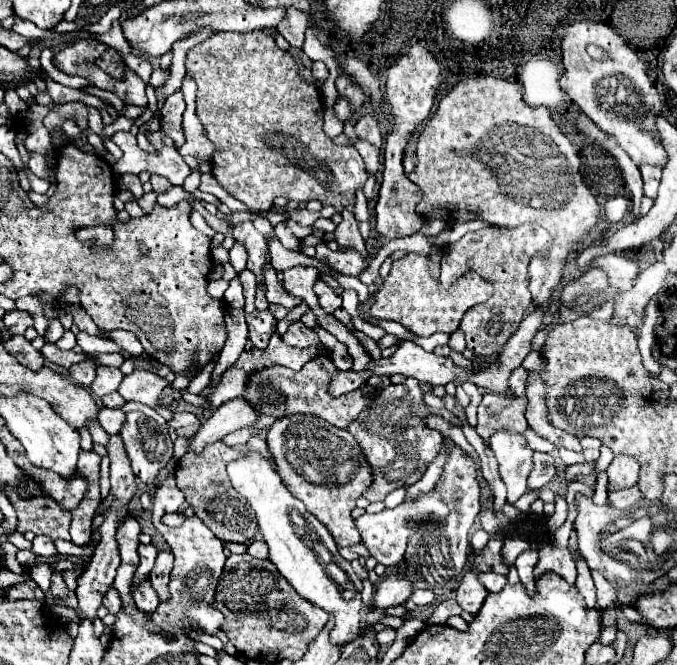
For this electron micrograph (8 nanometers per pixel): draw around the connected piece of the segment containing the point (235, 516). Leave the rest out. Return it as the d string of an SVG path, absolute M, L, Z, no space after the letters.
M222 441L210 443L208 447L202 449L202 453L186 453L176 467L176 483L184 491L188 505L194 509L194 513L208 525L208 529L224 543L248 543L254 539L258 531L258 521L254 511L250 509L248 501L234 491L226 465L230 461L236 461L244 455L242 449L228 447Z

